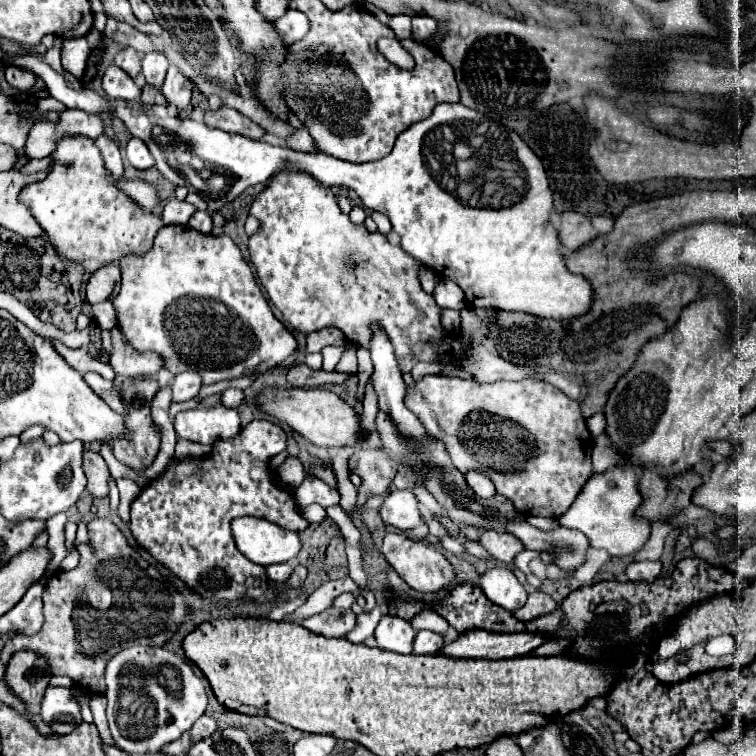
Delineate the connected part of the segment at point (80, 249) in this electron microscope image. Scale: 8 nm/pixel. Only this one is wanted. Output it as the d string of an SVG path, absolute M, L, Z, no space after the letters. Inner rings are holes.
M66 136L58 142L54 166L46 180L26 186L20 200L30 208L36 222L56 244L60 256L68 260L98 260L100 264L118 262L126 254L138 254L152 248L162 218L144 212L134 200L110 184L110 176L102 164L100 152L92 138ZM70 164L70 166L66 166Z

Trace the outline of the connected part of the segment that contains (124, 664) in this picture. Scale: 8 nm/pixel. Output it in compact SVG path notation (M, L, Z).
M132 646L120 650L114 658L106 664L106 698L108 698L108 722L110 732L116 744L128 754L156 754L160 748L178 736L182 736L192 724L206 712L208 696L204 682L194 672L194 666L186 662L180 654L166 650L166 648L144 648Z

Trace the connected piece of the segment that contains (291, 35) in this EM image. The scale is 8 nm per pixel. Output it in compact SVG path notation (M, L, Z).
M286 10L286 14L274 22L276 32L280 34L280 40L290 46L296 40L302 40L304 34L308 32L308 18L302 16L302 12L298 10Z

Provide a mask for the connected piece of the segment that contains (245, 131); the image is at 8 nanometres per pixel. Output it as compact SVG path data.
M220 108L220 110L208 110L204 114L204 122L212 128L220 128L226 132L234 132L234 134L242 134L248 136L252 140L260 140L266 130L260 128L258 124L254 124L250 118L242 116L238 110L234 108Z

